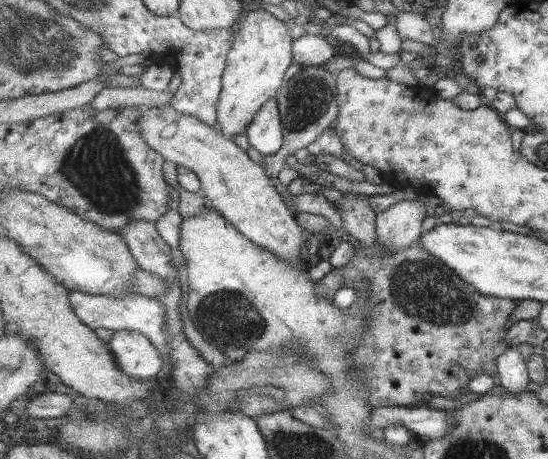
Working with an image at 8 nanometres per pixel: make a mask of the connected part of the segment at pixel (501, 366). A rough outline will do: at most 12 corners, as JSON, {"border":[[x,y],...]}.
{"border":[[517,346],[497,360],[501,386],[513,394],[532,382],[526,358]]}

